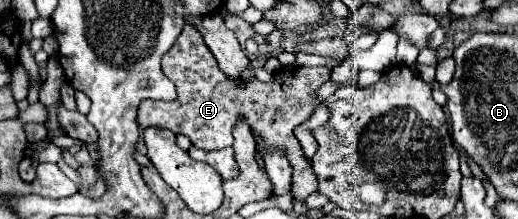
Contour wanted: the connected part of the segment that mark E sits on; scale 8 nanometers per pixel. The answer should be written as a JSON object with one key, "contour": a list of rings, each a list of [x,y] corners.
{"contour":[[[185,25],[175,45],[163,55],[161,69],[165,75],[177,85],[177,99],[173,101],[143,101],[139,105],[137,123],[141,127],[163,127],[173,133],[187,135],[197,149],[213,151],[223,149],[233,143],[231,129],[239,115],[247,119],[253,133],[259,133],[263,139],[263,151],[271,145],[279,145],[287,149],[287,157],[293,165],[293,197],[295,201],[305,201],[313,191],[317,191],[317,177],[309,163],[303,157],[301,145],[293,133],[293,129],[303,123],[315,103],[307,97],[313,97],[315,91],[329,81],[329,67],[301,67],[301,69],[279,69],[275,73],[273,83],[264,83],[256,79],[256,84],[241,81],[239,85],[227,79],[209,47],[205,45],[201,33],[193,29],[193,25]]]}

